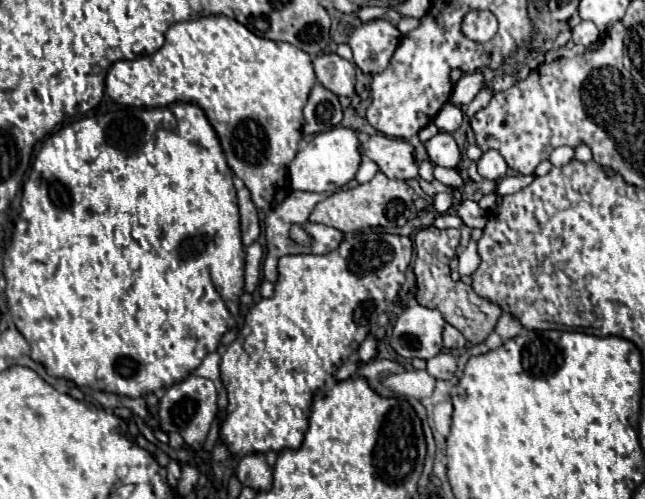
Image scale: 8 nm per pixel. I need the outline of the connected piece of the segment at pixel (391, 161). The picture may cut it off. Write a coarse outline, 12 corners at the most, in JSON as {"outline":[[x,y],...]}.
{"outline":[[373,135],[361,151],[391,179],[417,179],[405,139]]}

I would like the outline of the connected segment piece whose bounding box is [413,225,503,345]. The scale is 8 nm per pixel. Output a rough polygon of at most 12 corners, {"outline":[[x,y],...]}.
{"outline":[[459,229],[415,235],[415,299],[483,343],[503,311],[451,279]]}

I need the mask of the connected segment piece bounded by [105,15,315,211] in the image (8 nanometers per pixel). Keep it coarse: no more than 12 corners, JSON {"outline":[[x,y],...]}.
{"outline":[[225,15],[117,61],[121,105],[199,105],[261,211],[291,193],[313,61]]}

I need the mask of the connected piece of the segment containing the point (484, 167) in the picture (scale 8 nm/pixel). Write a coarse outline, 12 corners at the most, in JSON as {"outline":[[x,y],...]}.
{"outline":[[497,151],[477,161],[483,179],[503,179],[507,163]]}

